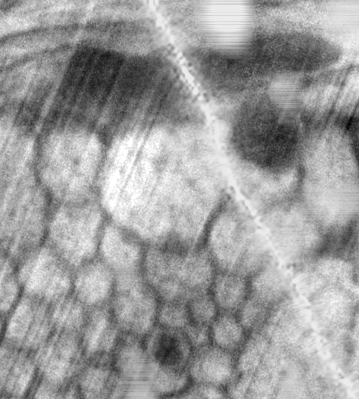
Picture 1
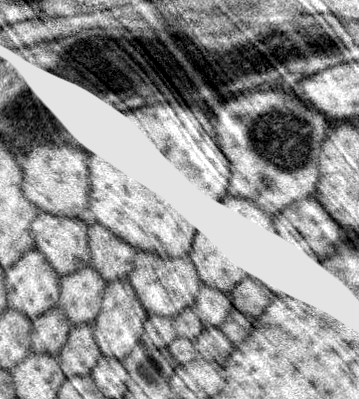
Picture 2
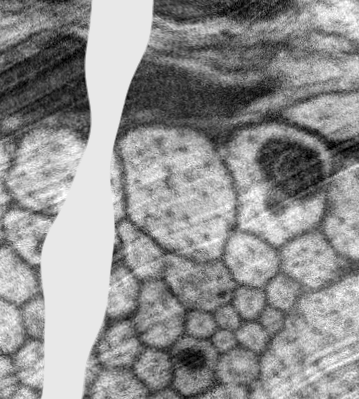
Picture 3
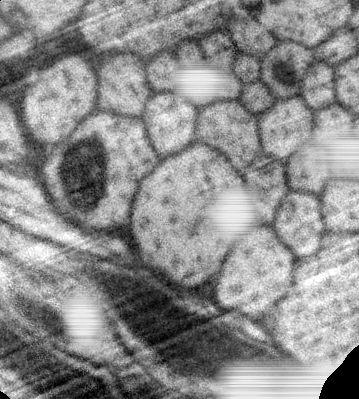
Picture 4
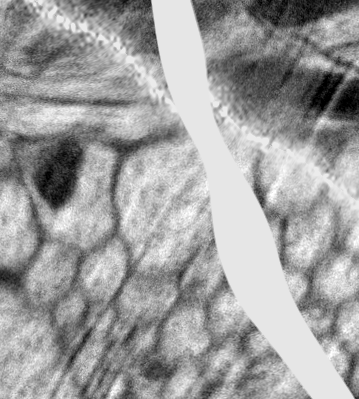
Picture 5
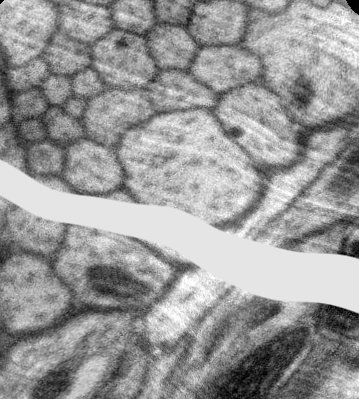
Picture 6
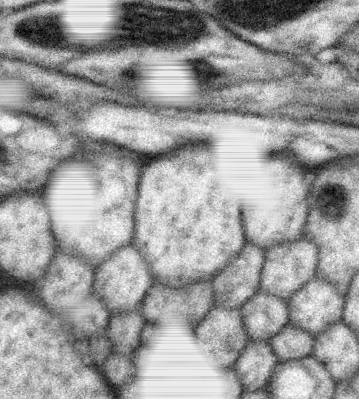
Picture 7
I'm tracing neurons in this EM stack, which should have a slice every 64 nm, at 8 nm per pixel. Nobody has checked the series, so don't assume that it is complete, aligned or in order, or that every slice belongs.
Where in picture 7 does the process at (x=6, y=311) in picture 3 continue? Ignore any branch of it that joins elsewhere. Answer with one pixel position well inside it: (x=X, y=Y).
(x=338, y=351)

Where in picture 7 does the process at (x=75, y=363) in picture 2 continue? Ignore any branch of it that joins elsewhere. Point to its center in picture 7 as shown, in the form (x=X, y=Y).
(x=252, y=369)

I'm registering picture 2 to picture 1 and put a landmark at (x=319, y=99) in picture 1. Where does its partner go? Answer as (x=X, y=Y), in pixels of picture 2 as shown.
(x=338, y=89)

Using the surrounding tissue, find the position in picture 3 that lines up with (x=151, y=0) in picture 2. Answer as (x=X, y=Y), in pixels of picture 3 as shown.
(x=165, y=20)

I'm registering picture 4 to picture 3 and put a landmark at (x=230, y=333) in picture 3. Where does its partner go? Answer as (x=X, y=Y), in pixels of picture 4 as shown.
(x=235, y=77)

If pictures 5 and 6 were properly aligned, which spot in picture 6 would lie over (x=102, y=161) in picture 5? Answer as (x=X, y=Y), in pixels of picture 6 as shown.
(x=161, y=271)

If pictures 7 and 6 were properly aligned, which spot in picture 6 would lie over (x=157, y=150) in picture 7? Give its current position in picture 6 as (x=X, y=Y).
(x=188, y=268)

